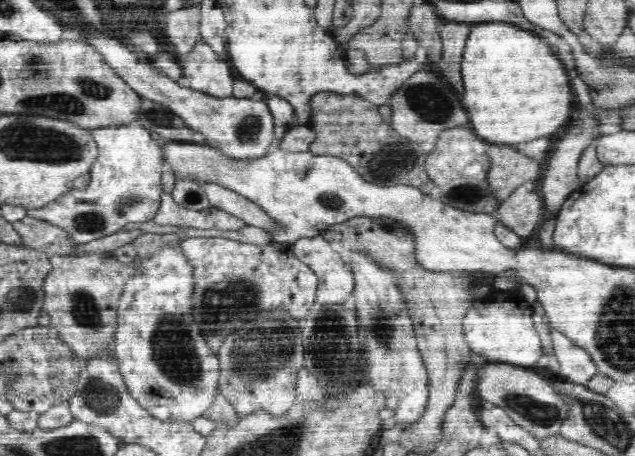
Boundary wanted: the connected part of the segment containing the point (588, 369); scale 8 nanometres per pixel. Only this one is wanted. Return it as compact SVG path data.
M550 331L554 354L560 363L559 376L579 386L586 386L598 373L596 363L590 353L581 346L576 346L562 331Z

